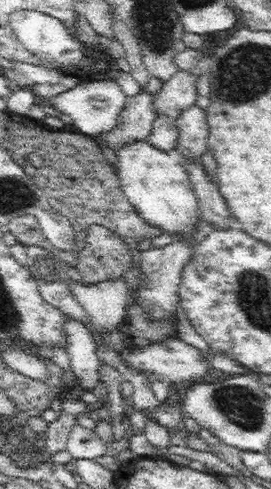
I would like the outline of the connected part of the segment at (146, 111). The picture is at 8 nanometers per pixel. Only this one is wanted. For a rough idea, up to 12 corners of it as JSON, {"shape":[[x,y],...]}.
{"shape":[[153,94],[127,96],[110,130],[84,134],[106,156],[144,141]]}

